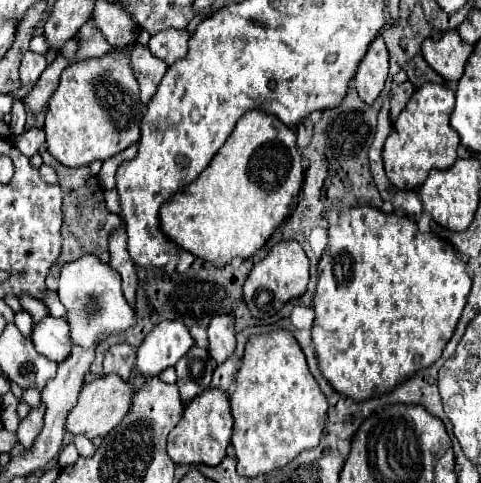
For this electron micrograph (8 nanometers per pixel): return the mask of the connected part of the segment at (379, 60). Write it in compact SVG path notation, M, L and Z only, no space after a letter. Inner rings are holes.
M378 36L370 44L370 48L368 48L366 56L362 58L358 72L354 76L358 96L366 104L374 104L374 100L380 96L380 92L386 84L386 78L388 78L388 50L386 50L382 36Z

